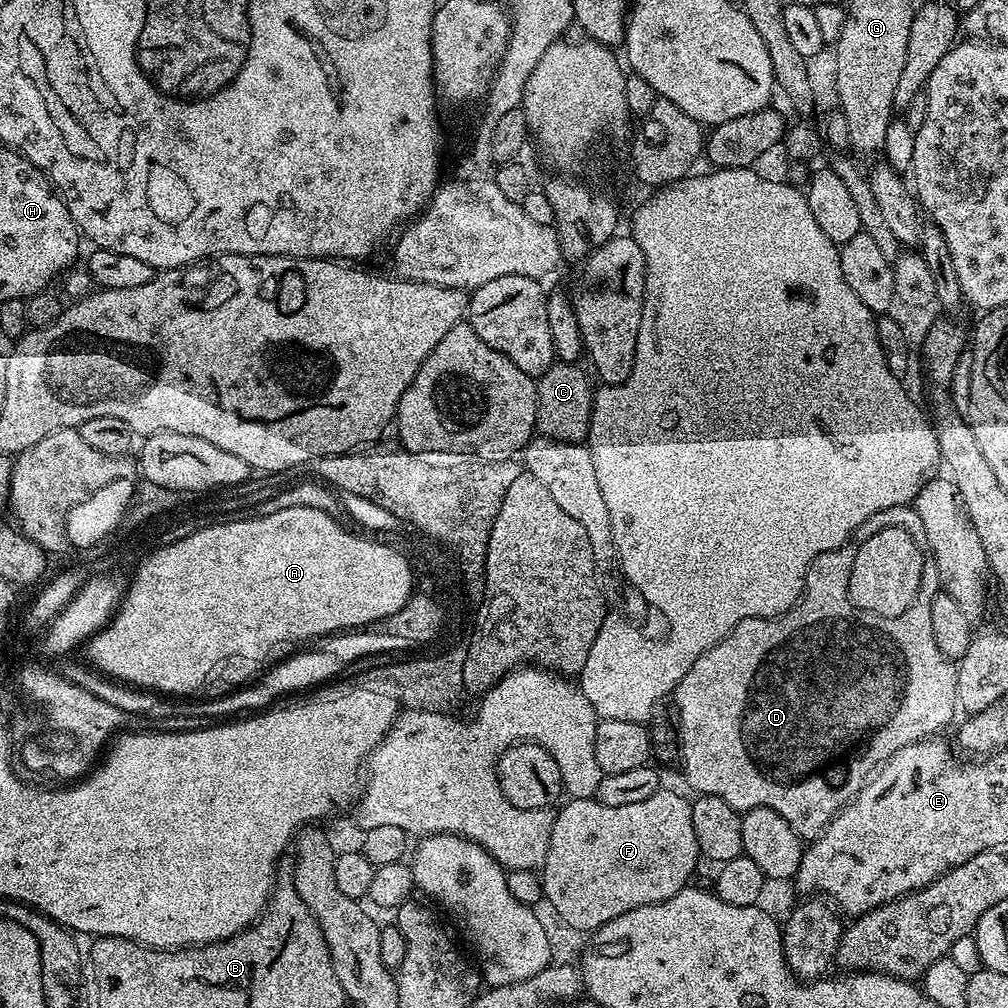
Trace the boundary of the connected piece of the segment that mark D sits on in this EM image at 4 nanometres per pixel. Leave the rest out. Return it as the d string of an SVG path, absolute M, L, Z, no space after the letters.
M849 542L842 545L841 548L834 550L826 550L826 554L818 554L818 558L814 558L814 562L810 562L808 573L806 574L806 582L804 583L804 592L800 595L800 601L790 610L786 610L780 616L771 618L761 618L755 622L751 620L743 620L738 622L738 626L734 626L734 630L730 630L730 634L726 634L726 638L722 638L722 642L718 642L718 646L714 646L710 651L704 652L694 662L694 666L690 666L690 670L686 670L686 674L682 678L682 682L678 682L675 692L672 693L671 703L676 703L676 732L674 728L674 740L680 743L680 764L684 767L684 776L688 779L688 784L693 788L693 793L701 796L717 796L722 798L722 802L726 802L738 813L749 812L752 808L769 808L770 810L778 810L778 814L782 814L782 818L786 818L790 822L792 829L802 838L815 838L823 832L824 828L832 821L832 817L848 803L852 797L860 793L860 789L864 787L866 781L871 777L872 773L890 758L890 754L894 754L898 750L902 750L902 746L913 744L919 740L926 740L935 737L948 723L952 720L952 715L958 712L956 703L956 664L946 658L946 654L942 654L942 650L938 650L938 642L934 642L934 630L930 627L930 606L937 592L941 591L940 571L934 563L929 563L921 574L920 588L913 599L912 605L897 617L878 617L866 610L856 608L854 602L848 597L848 587L850 586L851 563L854 562L854 556L857 545Z

